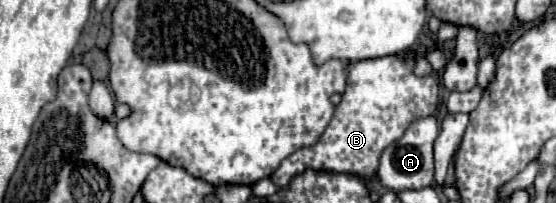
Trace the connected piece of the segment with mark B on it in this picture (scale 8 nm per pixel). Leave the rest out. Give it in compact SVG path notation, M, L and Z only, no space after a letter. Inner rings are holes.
M383 56L375 60L361 60L353 62L349 66L349 80L347 80L347 90L343 94L341 104L337 106L333 120L329 122L329 128L323 132L321 140L313 148L301 148L301 152L295 152L277 168L277 172L271 176L273 184L277 186L287 186L295 176L315 170L315 172L345 172L345 174L355 174L363 180L373 180L379 170L379 158L381 152L397 142L405 130L409 128L411 122L423 118L423 116L433 116L437 110L439 102L439 82L435 76L417 76L415 74L415 58L403 60L401 56Z

